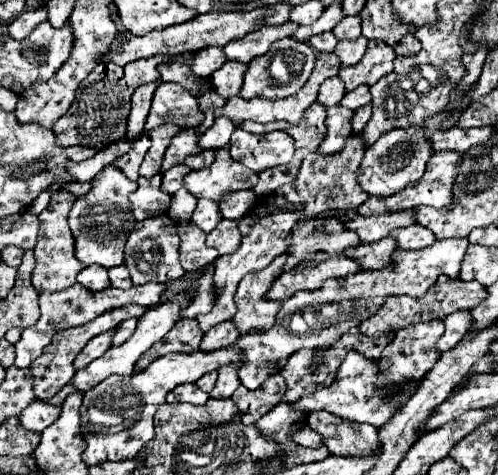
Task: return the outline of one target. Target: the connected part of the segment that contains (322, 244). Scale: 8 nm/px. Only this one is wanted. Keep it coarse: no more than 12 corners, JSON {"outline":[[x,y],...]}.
{"outline":[[340,217],[300,221],[282,273],[360,245]]}

